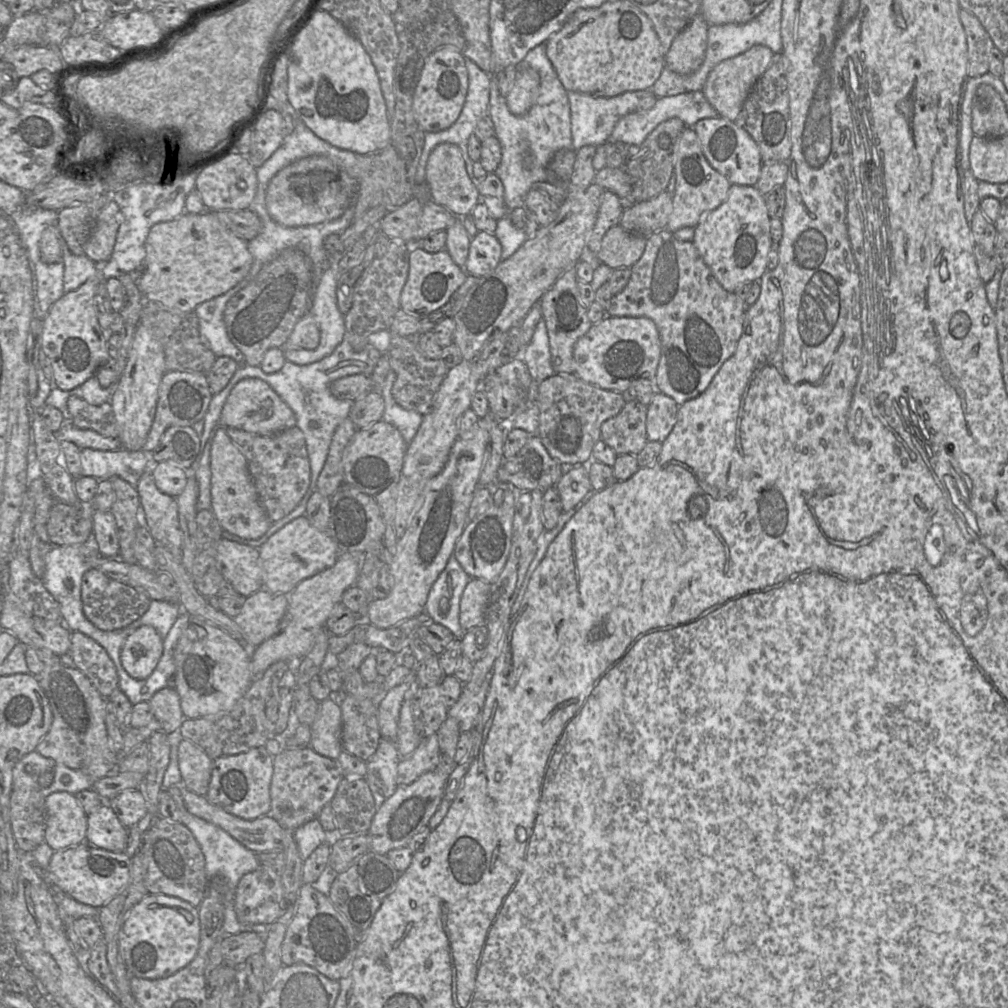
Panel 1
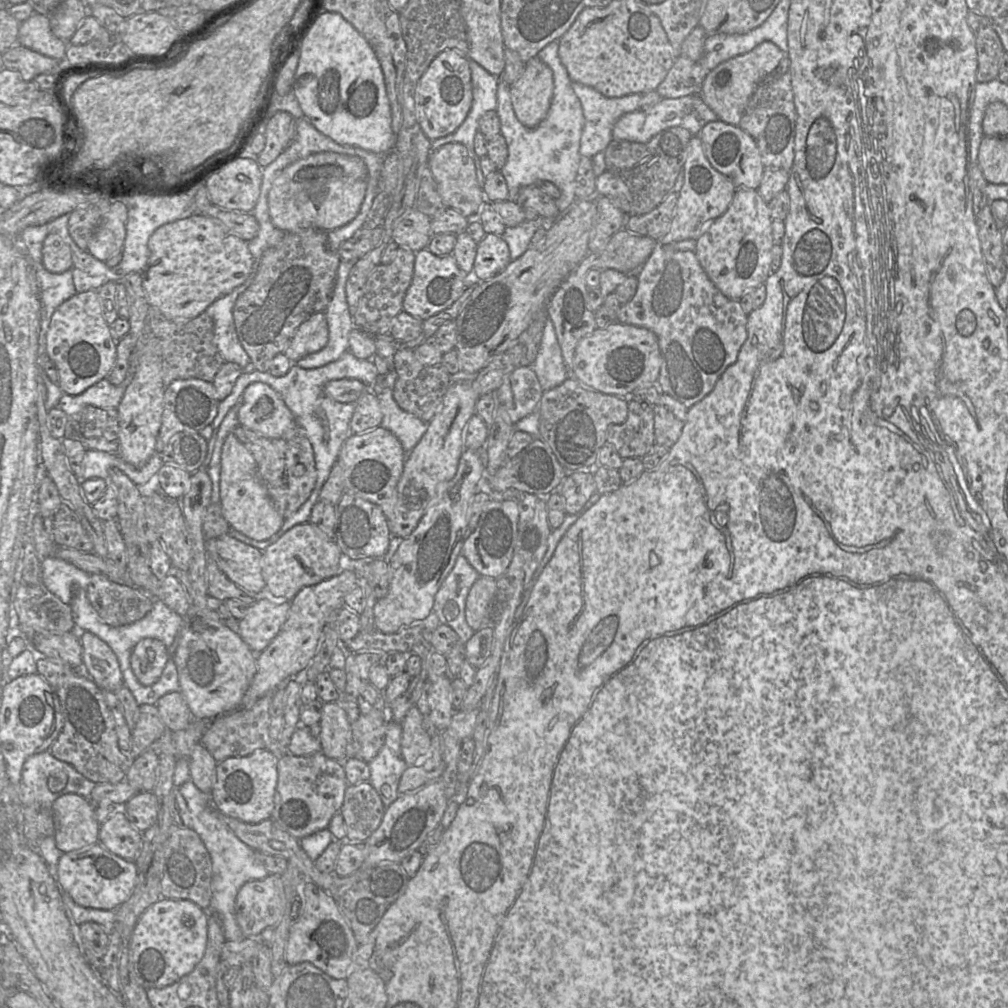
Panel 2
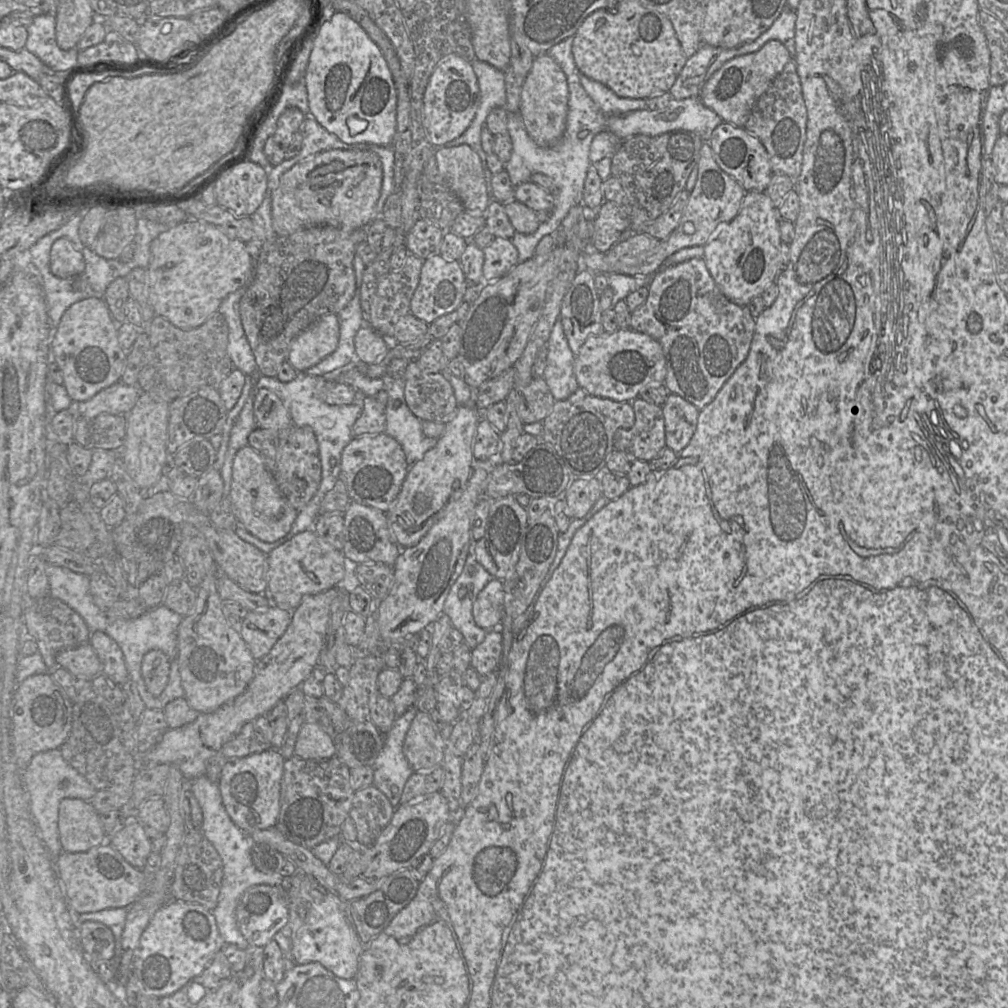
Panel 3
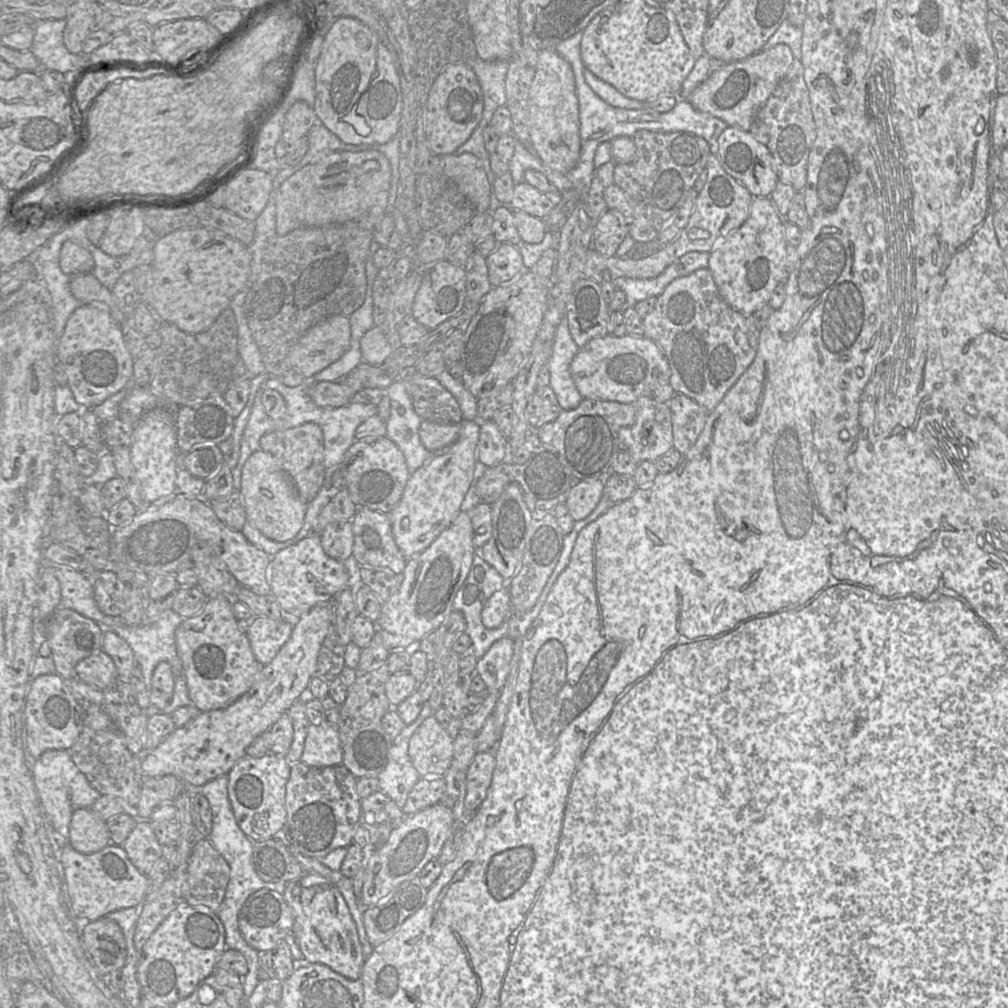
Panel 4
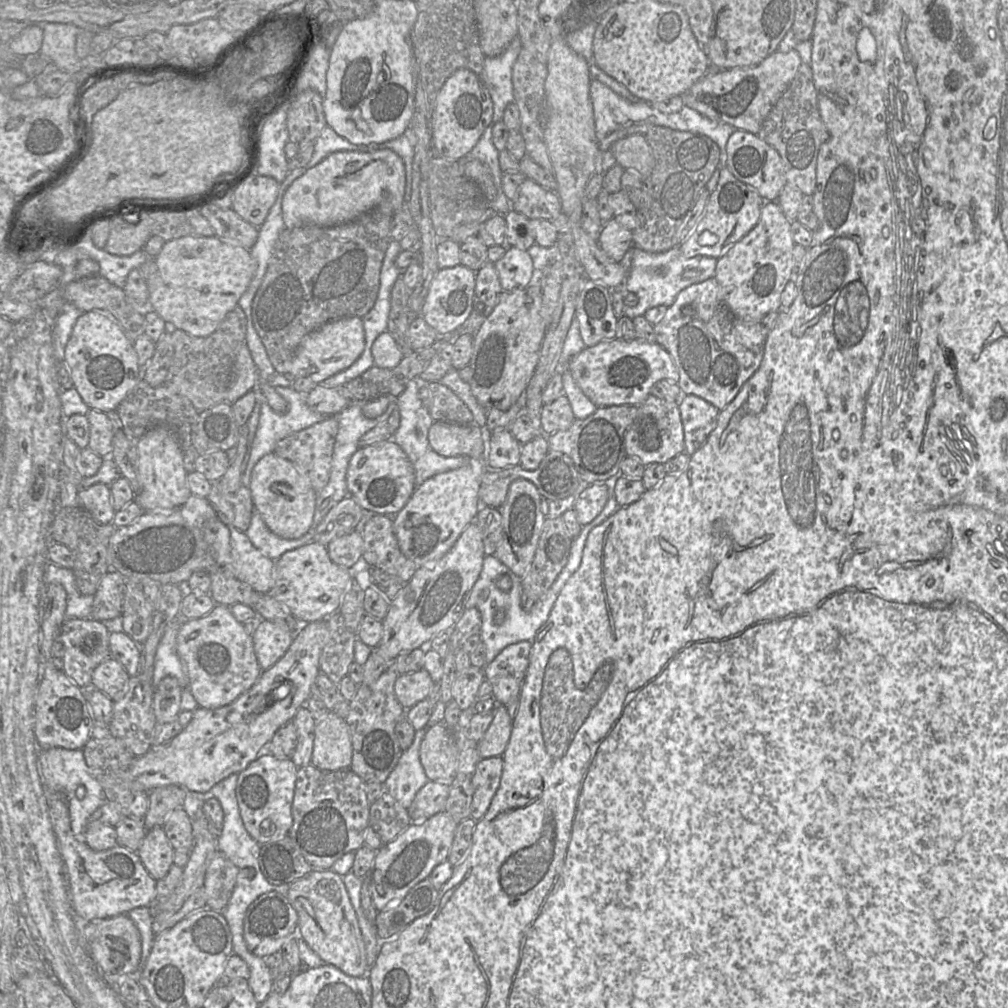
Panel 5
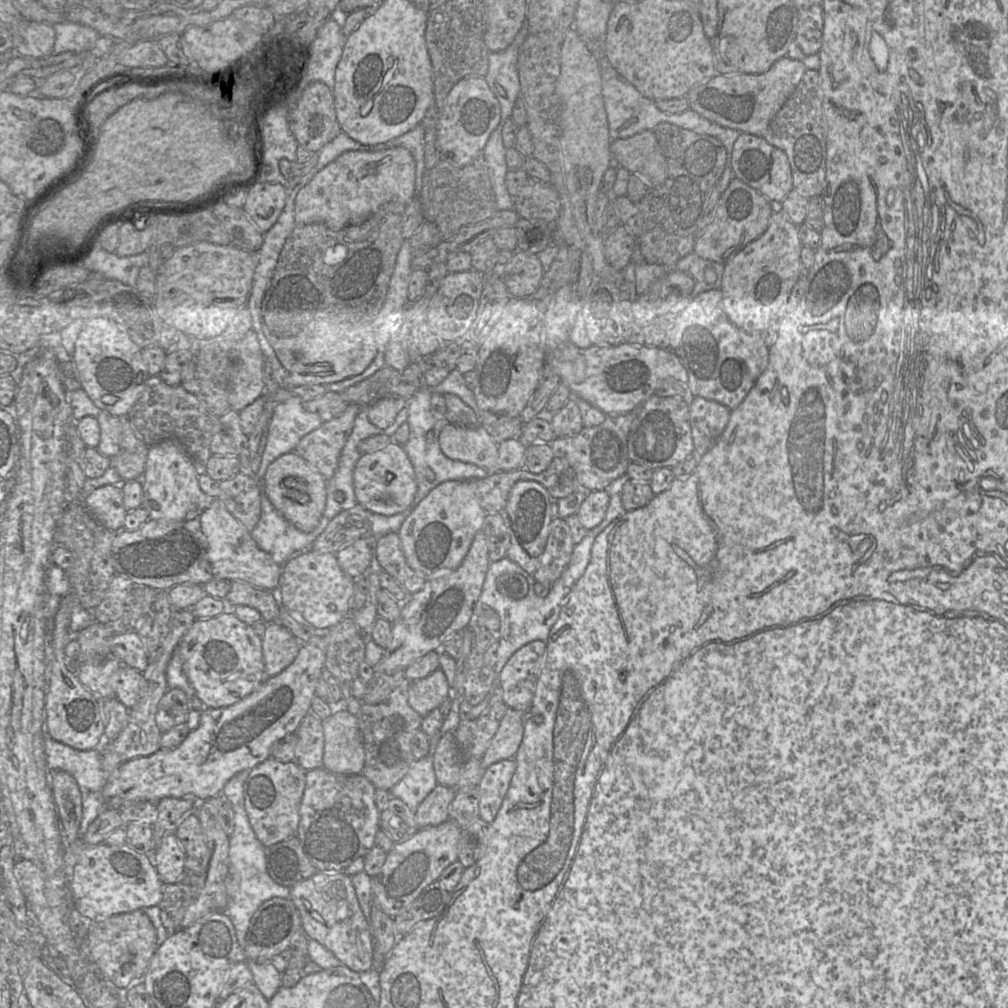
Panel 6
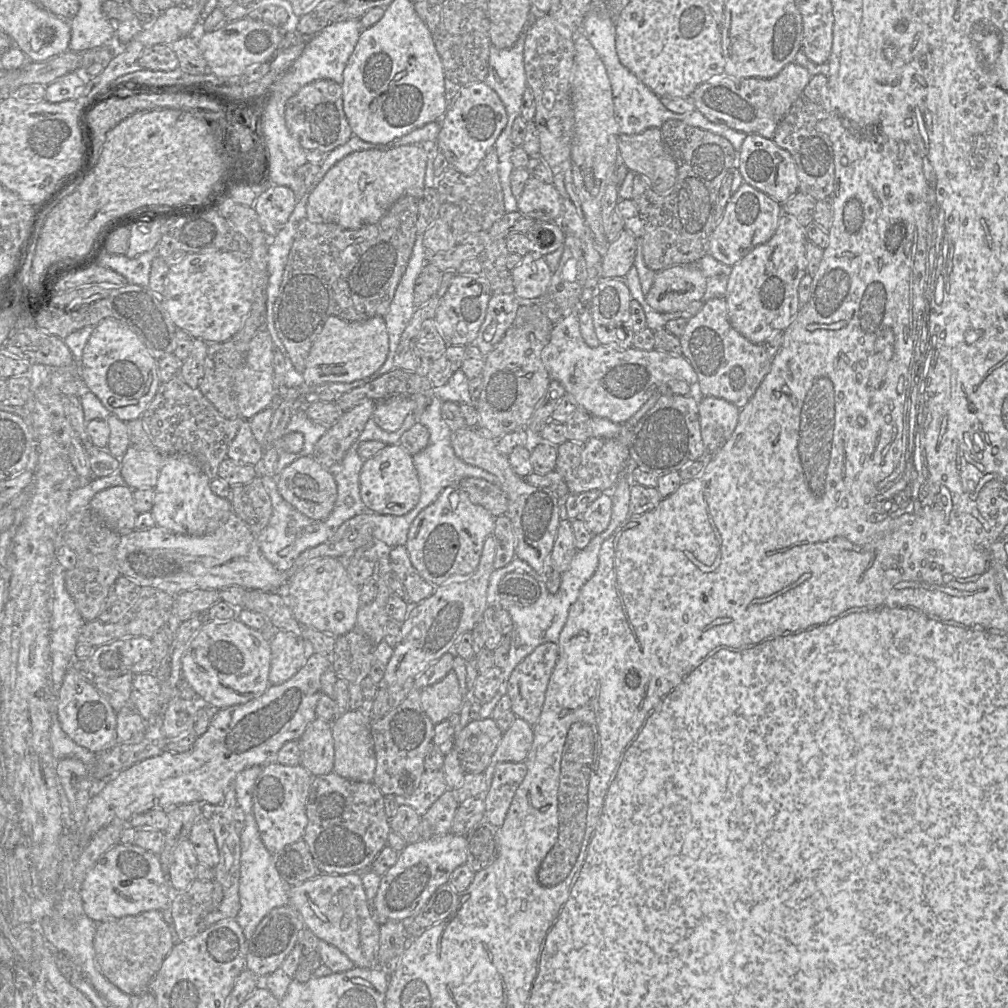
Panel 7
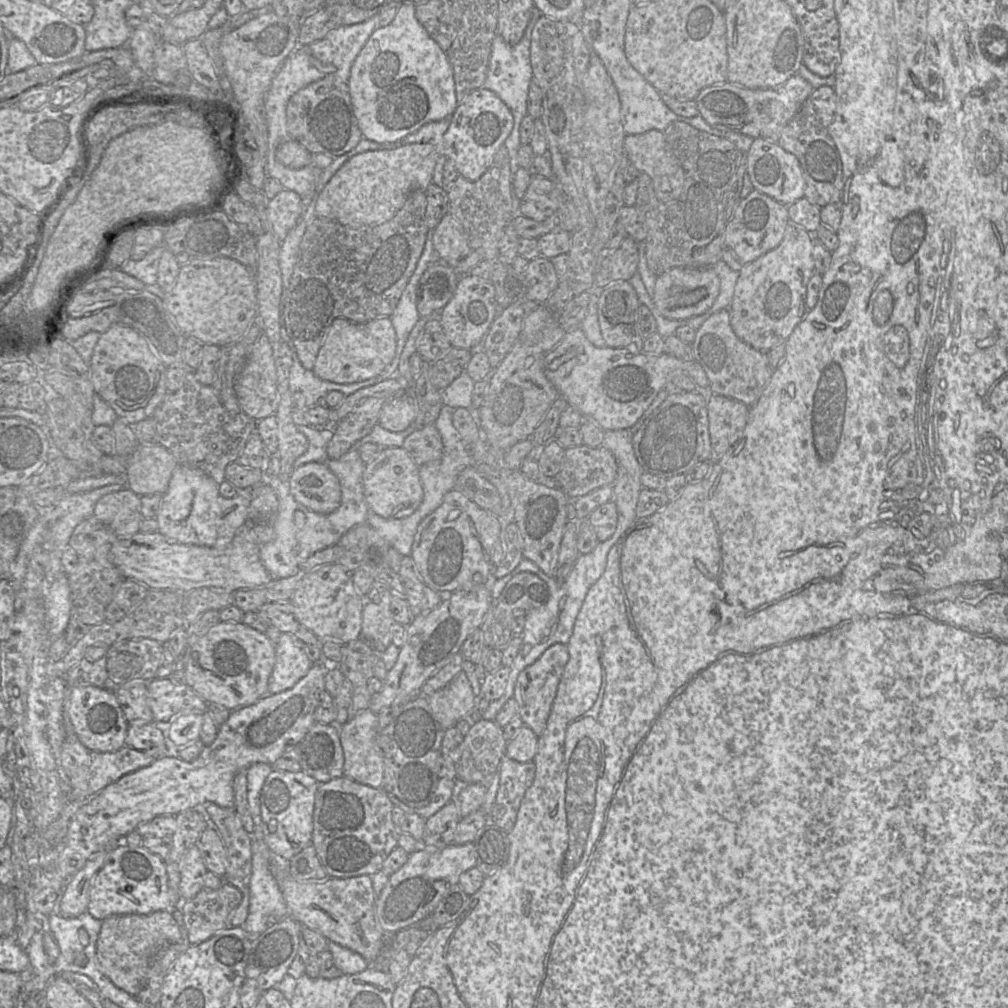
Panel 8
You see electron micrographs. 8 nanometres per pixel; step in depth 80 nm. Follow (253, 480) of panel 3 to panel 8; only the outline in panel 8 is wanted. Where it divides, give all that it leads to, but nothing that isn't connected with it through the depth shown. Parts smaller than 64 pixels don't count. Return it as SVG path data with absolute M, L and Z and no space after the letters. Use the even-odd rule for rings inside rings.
M309 462L293 469L287 480L297 502L319 514L334 512L341 503L341 485L325 462Z

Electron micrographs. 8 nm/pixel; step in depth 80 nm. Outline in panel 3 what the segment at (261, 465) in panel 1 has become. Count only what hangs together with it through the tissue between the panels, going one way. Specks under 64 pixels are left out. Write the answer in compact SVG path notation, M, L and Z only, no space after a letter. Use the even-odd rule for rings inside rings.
M292 426L285 430L256 428L248 436L248 446L255 449L289 503L299 512L316 494L321 482L319 445L311 427Z

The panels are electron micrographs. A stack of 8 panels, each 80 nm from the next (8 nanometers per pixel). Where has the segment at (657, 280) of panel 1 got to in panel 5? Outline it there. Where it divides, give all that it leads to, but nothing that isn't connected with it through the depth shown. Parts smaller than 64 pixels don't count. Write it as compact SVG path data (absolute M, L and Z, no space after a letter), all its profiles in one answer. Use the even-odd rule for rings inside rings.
M714 277L680 291L674 302L666 308L662 319L653 327L656 342L667 350L678 369L678 385L682 392L702 398L719 411L734 400L742 386L759 369L763 360L767 334L759 322L743 320L730 310Z

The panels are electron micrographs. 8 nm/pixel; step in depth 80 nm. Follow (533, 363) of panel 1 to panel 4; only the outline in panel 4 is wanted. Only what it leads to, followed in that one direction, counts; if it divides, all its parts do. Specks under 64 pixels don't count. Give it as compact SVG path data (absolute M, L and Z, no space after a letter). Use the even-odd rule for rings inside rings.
M564 316L556 329L552 353L548 361L549 386L564 410L576 408L583 400L570 372L570 365L579 350L571 336L568 319Z

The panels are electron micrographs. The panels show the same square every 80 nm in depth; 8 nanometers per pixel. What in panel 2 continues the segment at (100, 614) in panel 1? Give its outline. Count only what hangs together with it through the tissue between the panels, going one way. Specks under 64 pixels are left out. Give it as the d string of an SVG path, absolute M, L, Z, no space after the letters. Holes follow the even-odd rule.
M100 574L90 575L86 593L101 621L114 627L142 619L154 601L142 589L114 582Z

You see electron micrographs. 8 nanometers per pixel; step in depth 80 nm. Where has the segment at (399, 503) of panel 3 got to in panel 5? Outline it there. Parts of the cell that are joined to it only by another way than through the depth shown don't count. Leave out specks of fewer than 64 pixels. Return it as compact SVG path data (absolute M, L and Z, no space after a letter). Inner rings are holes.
M469 460L468 464L455 470L437 474L416 486L407 504L394 516L392 523L401 552L416 567L437 561L446 555L454 546L465 528L474 522L482 506L479 499L481 477L486 469L483 460Z

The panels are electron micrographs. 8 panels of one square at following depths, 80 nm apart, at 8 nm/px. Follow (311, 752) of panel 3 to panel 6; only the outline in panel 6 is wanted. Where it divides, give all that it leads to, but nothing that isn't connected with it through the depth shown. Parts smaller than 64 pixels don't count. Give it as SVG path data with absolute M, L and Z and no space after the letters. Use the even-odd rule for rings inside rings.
M335 709L329 718L322 721L322 768L335 774L361 774L365 752L357 716L345 709Z

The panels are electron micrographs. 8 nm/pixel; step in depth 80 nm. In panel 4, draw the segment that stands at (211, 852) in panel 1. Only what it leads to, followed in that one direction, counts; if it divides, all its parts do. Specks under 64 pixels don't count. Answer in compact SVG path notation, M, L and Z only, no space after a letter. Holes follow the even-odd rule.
M221 775L203 786L201 786L201 794L206 797L212 811L213 824L212 830L207 839L212 846L222 855L230 867L230 877L226 888L224 899L216 911L217 916L221 920L225 929L225 942L227 948L235 949L242 953L248 965L248 973L243 978L244 995L249 997L256 986L259 984L259 959L258 951L253 949L243 938L239 930L239 913L247 900L254 892L266 888L275 890L283 894L286 888L284 882L267 882L259 877L253 862L252 853L254 841L250 839L239 827L234 817L231 804L228 798L228 776Z

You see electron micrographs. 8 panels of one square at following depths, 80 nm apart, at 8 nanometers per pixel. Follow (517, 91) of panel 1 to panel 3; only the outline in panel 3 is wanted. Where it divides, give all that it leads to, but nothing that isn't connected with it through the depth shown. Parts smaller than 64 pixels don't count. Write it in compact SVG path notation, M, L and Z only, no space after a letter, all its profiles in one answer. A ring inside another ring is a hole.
M546 52L536 56L522 86L519 116L528 133L541 147L554 145L563 135L568 113L567 78L558 63Z

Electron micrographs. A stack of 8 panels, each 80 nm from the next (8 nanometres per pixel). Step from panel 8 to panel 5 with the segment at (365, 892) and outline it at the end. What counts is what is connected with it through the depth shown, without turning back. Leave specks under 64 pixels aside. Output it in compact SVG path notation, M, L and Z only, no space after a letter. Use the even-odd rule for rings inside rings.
M313 869L302 880L289 884L286 898L298 915L297 936L326 963L353 977L367 975L366 948L356 912L351 904L343 876L330 870Z

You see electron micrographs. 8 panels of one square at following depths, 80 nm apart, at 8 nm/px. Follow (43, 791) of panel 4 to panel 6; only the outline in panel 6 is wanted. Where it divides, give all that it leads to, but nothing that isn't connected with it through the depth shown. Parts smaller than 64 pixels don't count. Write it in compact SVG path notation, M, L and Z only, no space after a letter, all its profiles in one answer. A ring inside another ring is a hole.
M45 733L45 758L50 772L64 771L72 775L82 793L82 819L79 828L79 836L87 830L87 827L96 817L107 808L102 797L102 789L107 782L106 773L103 770L100 754L97 750L77 750L61 742L58 742Z

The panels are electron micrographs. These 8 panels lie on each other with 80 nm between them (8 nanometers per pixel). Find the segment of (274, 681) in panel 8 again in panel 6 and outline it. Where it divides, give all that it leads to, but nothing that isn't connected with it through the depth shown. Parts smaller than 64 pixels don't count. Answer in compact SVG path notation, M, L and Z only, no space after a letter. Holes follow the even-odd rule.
M268 623L262 640L265 675L273 677L286 669L296 658L302 645L293 634L279 623Z

